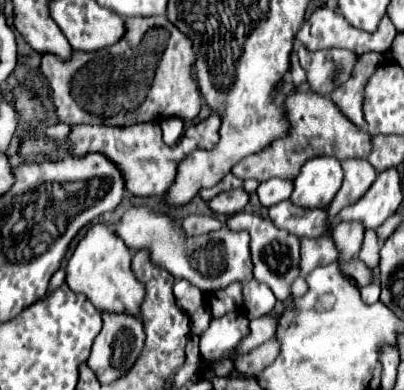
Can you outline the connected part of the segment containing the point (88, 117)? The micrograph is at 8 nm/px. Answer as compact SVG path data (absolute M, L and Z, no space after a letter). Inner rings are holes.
M131 17L127 21L129 33L125 33L121 43L109 49L101 49L97 53L73 51L71 61L57 61L53 55L43 55L41 71L49 79L53 101L63 123L105 123L113 127L127 127L165 117L195 119L199 115L201 93L193 75L193 61L197 55L191 39L167 17ZM161 35L167 37L163 49Z

